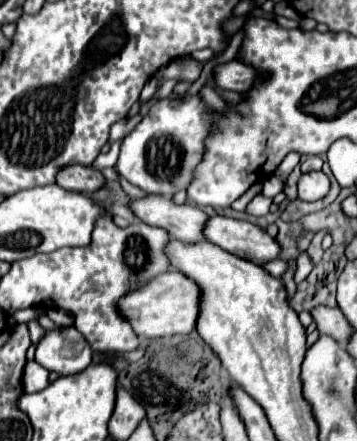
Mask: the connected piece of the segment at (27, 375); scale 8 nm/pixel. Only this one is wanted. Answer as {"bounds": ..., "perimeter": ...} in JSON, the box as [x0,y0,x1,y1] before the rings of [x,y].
{"bounds":[22,360,48,394],"perimeter":[[[30,360],[24,368],[24,374],[22,374],[22,388],[26,394],[30,392],[40,392],[48,386],[48,370],[44,370],[40,364],[36,364],[34,360]]]}

